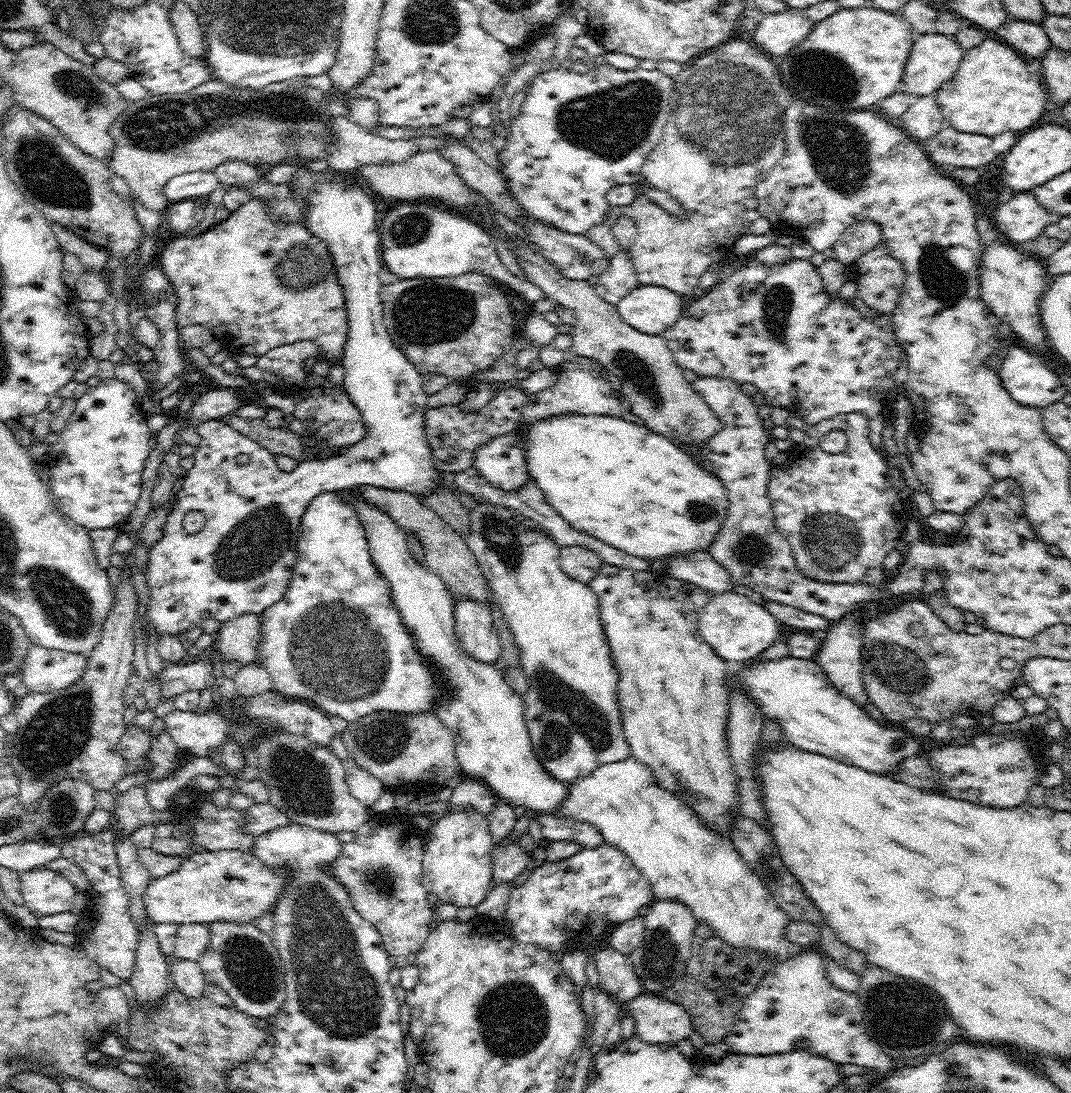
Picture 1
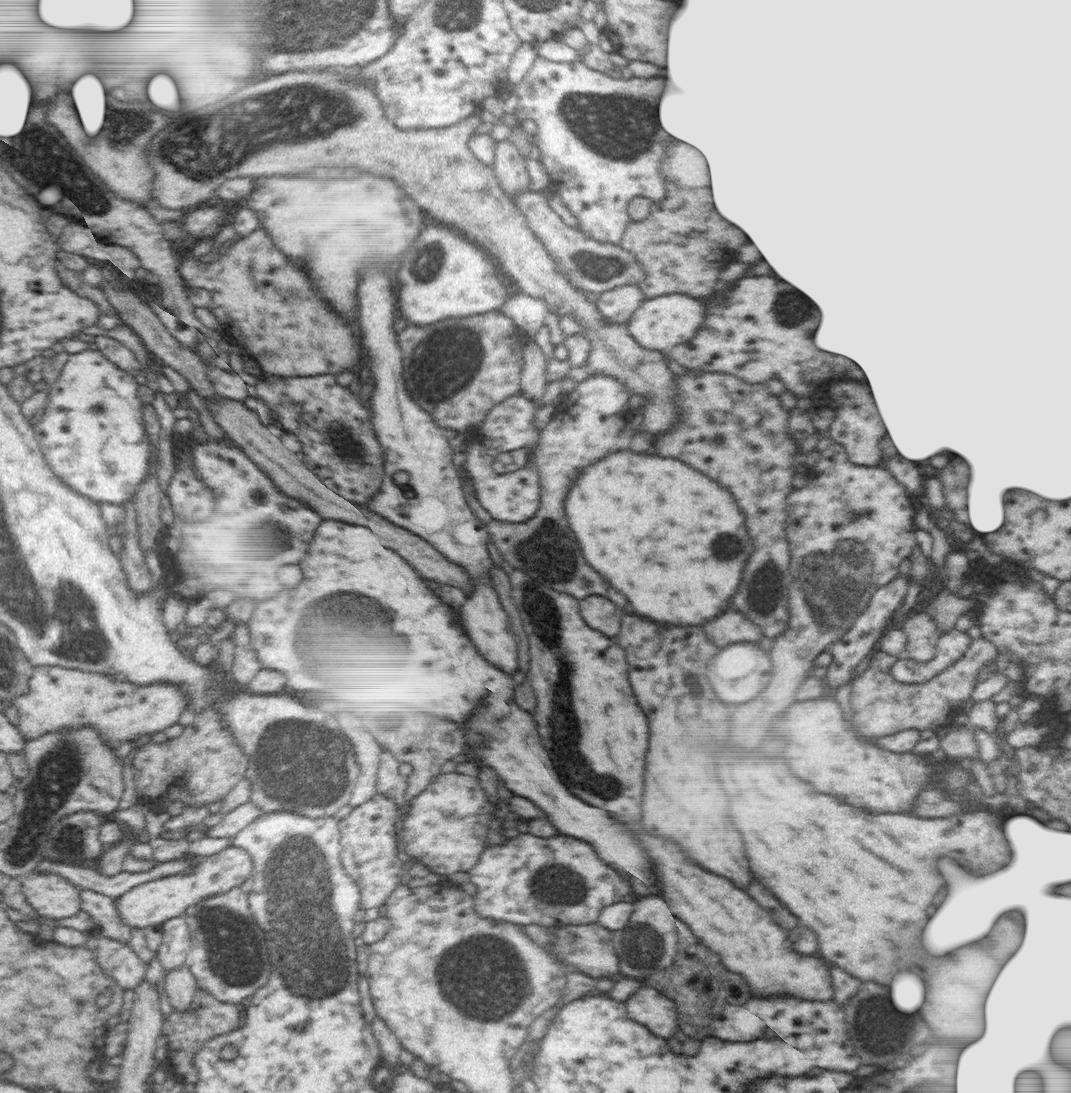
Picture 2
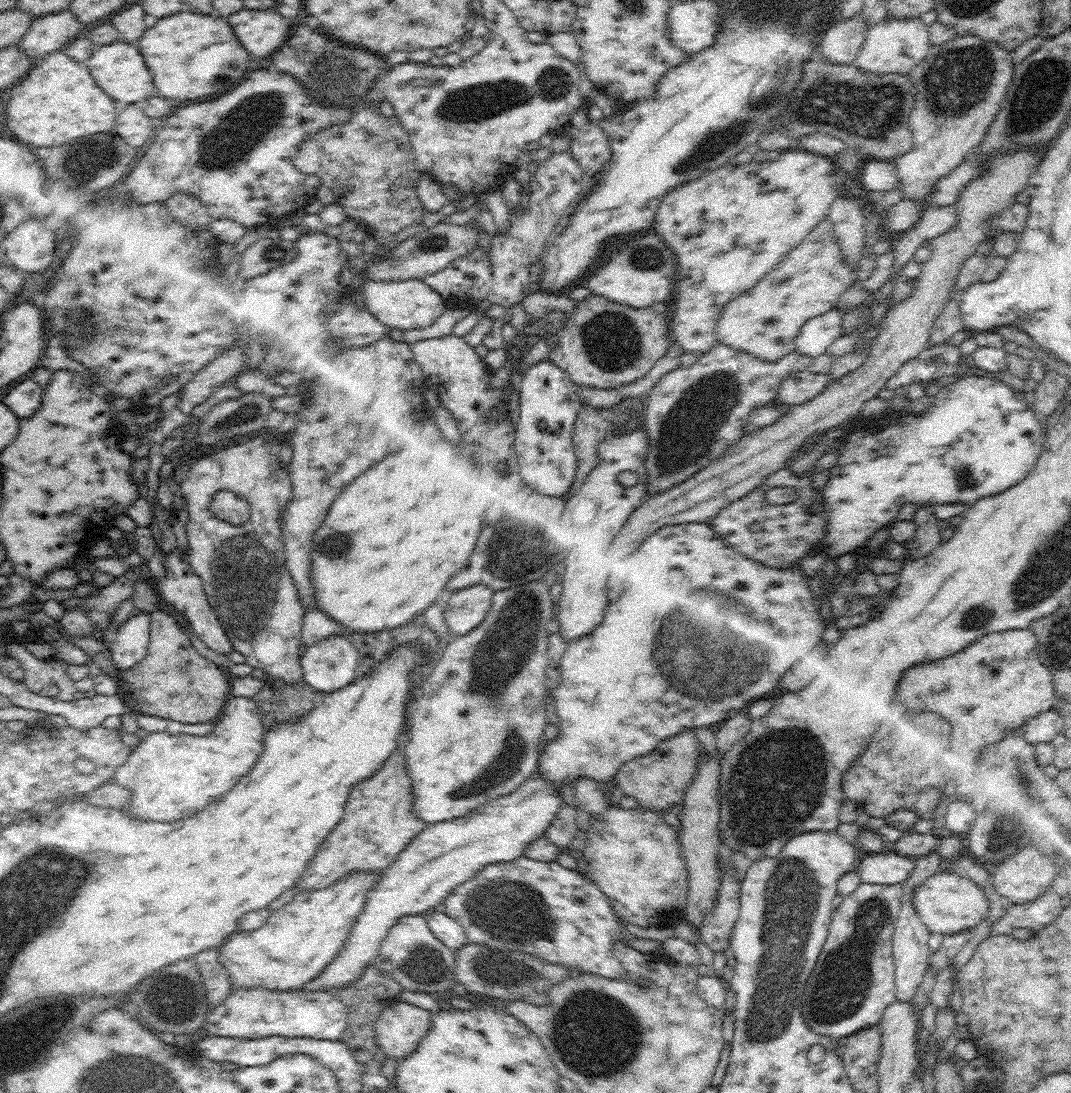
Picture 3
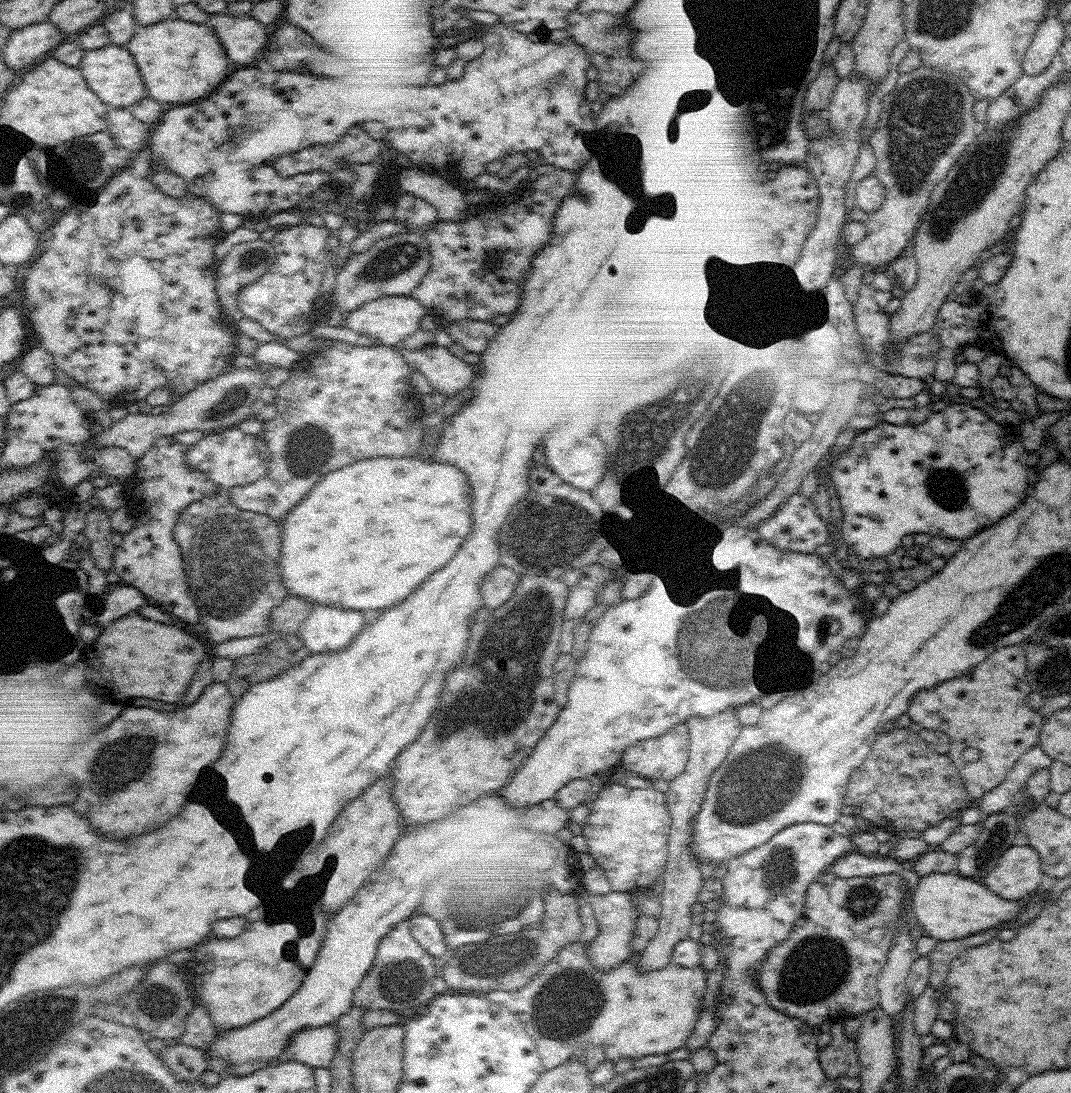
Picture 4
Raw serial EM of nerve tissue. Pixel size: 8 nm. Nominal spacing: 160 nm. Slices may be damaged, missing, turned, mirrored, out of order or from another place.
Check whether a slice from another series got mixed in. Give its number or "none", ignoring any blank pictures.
none

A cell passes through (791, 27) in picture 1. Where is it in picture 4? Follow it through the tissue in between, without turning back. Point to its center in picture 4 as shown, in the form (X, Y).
(244, 41)

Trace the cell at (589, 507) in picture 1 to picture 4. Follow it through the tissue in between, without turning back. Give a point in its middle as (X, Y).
(366, 536)

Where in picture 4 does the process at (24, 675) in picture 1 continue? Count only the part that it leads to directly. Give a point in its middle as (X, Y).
(987, 709)

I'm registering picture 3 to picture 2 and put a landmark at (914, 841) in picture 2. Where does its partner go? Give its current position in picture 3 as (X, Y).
(160, 830)

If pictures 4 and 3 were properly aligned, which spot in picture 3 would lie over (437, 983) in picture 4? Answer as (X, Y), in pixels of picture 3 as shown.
(455, 978)

